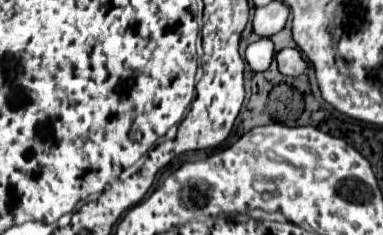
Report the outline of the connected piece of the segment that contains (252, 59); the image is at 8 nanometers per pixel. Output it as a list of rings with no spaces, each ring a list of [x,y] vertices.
[[[260,38],[258,42],[254,42],[246,48],[244,60],[254,72],[264,72],[264,70],[268,70],[270,62],[274,60],[274,54],[276,54],[276,50],[274,50],[274,44],[270,42],[270,38]]]

